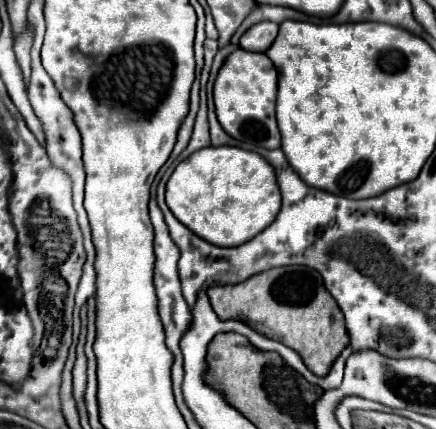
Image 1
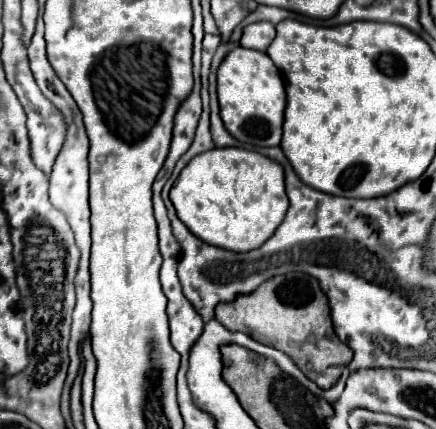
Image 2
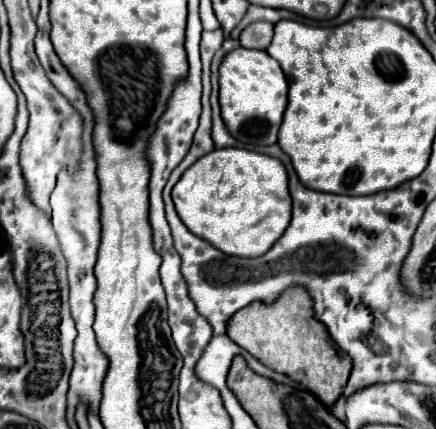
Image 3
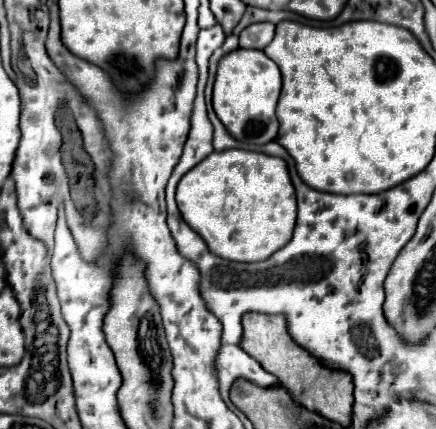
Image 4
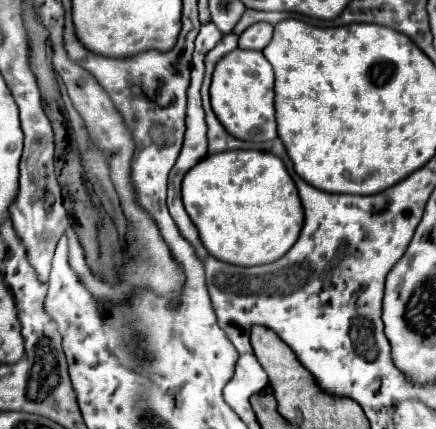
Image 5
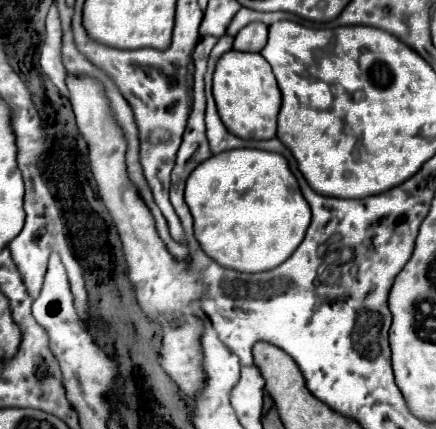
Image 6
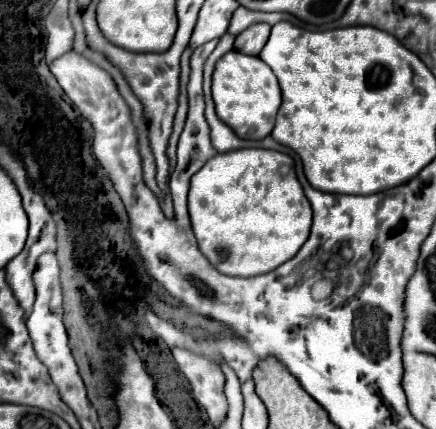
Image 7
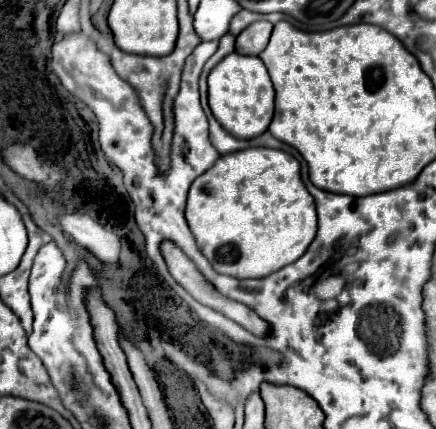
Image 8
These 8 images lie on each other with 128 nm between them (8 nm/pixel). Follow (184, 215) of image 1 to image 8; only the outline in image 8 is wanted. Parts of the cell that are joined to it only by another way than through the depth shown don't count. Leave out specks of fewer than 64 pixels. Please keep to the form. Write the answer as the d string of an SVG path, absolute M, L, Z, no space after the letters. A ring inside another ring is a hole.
M248 148L222 154L212 168L192 182L186 220L200 252L208 258L212 268L234 278L264 278L296 262L304 256L318 230L316 204L300 178L298 160L292 154L274 148Z

